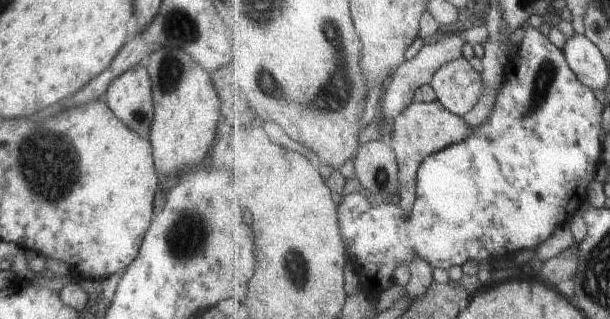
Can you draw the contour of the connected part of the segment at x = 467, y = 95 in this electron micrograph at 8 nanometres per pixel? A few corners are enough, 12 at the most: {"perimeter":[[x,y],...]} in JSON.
{"perimeter":[[465,56],[441,67],[430,85],[460,117],[484,89]]}

